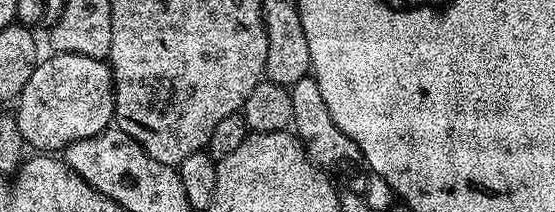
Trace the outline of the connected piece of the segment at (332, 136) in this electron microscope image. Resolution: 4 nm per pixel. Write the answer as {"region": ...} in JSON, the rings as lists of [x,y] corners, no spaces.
{"region":[[[308,75],[300,79],[289,86],[289,90],[292,95],[292,115],[294,116],[292,129],[298,140],[304,143],[310,160],[339,182],[356,180],[358,168],[361,170],[364,165],[362,153],[356,147],[356,143],[352,143],[352,139],[348,139],[348,135],[344,135],[344,131],[340,131],[340,127],[332,123],[332,115],[328,115],[328,107],[324,104],[324,98],[320,96],[320,87],[314,76]]]}

